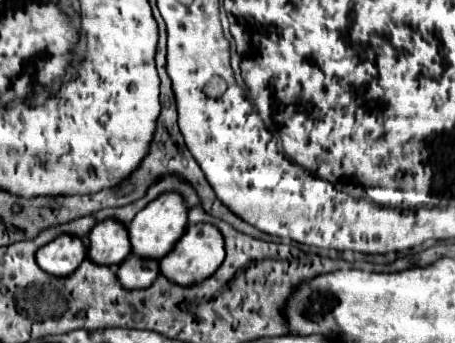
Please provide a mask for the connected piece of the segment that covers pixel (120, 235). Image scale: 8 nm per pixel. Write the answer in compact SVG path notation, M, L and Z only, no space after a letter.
M105 219L91 229L89 235L89 259L101 265L119 265L131 255L131 241L127 227L121 221Z

